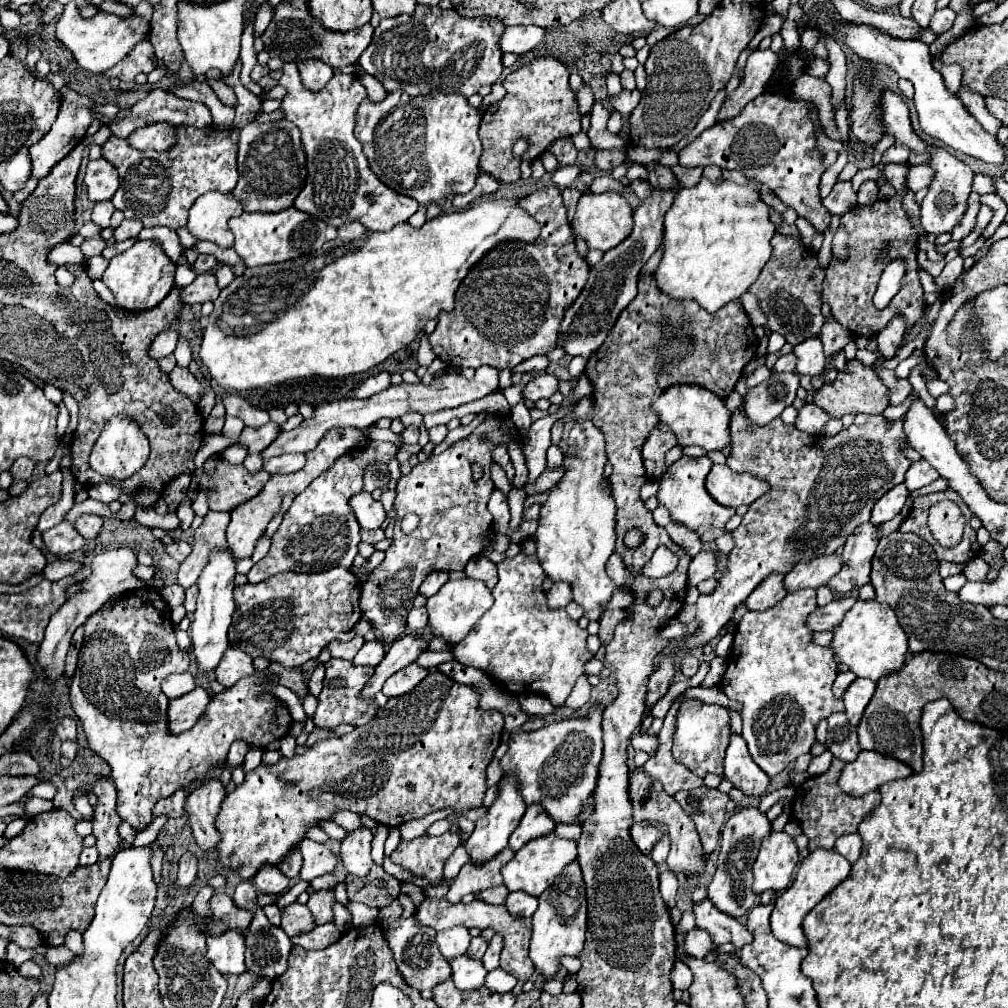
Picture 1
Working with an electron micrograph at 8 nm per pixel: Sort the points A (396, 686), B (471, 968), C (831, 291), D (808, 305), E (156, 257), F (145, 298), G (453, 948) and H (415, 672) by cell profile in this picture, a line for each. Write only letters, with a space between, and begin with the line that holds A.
A H
B
C
D
E F
G

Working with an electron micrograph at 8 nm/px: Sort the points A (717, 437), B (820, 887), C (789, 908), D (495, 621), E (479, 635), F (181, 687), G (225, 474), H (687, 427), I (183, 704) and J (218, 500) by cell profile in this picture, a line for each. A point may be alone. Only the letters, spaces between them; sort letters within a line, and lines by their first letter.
A H
B C
D E
F
G J
I

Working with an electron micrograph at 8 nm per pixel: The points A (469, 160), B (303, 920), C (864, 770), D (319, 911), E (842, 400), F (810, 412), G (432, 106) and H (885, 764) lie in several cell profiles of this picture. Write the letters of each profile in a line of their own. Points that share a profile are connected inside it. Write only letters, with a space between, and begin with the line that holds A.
A G
B
C H
D
E
F

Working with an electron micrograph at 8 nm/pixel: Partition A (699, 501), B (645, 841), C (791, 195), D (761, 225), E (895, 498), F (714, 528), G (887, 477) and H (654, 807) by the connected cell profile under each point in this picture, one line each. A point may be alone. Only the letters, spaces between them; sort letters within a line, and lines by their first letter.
A F
B
C
D
E
G
H

